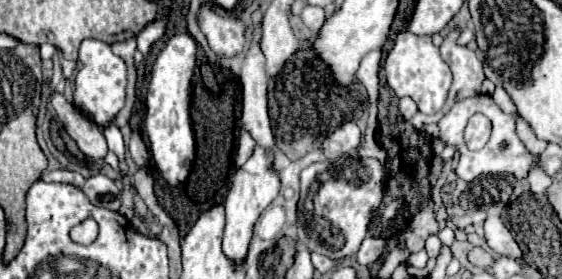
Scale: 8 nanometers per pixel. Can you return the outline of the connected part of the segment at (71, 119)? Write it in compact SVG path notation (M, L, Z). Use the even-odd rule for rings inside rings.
M55 94L53 96L53 108L55 108L59 120L63 120L69 136L77 142L79 150L85 156L89 156L93 160L99 160L99 158L105 158L107 156L105 136L97 130L95 122L85 120L83 116L77 116L73 112L73 106L65 102L65 96L63 94Z

